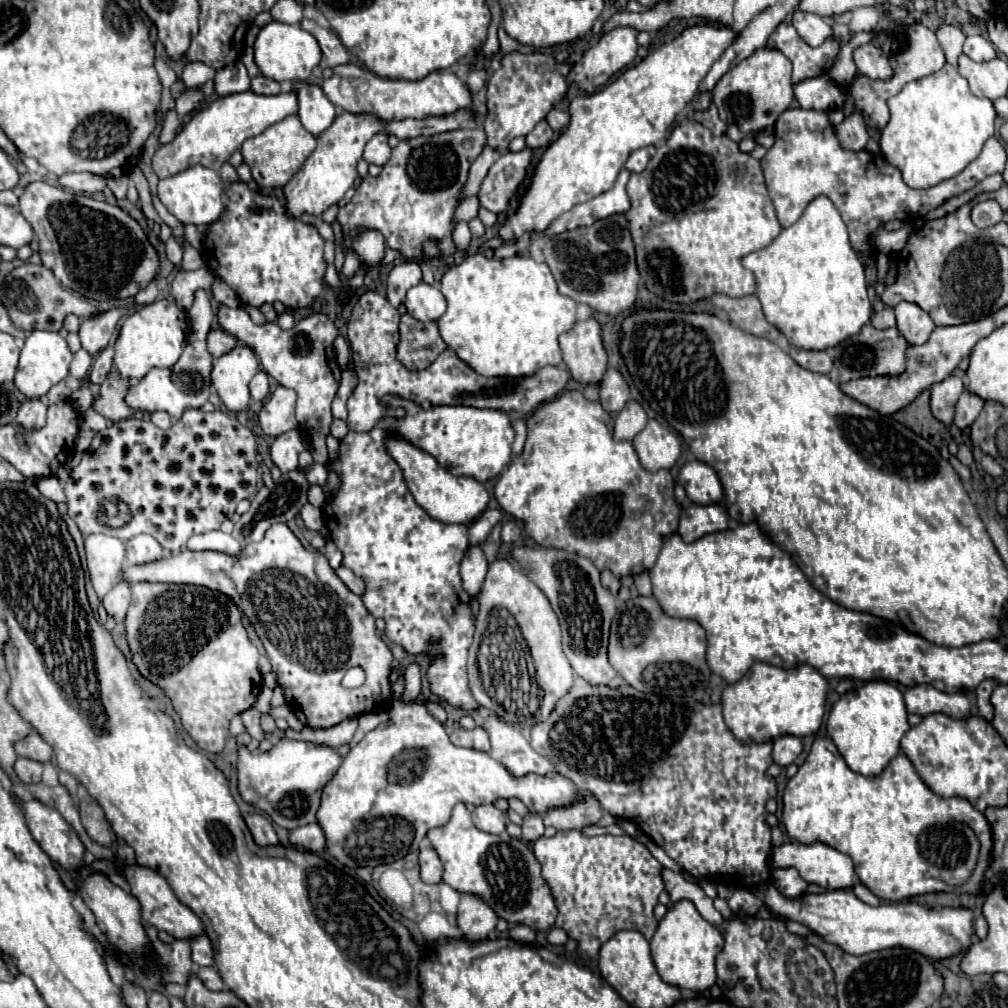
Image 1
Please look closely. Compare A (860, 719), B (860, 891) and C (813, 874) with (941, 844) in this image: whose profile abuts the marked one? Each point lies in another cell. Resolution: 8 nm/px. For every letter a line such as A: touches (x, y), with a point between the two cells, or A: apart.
A: touches (849, 766)
B: touches (869, 890)
C: touches (834, 848)

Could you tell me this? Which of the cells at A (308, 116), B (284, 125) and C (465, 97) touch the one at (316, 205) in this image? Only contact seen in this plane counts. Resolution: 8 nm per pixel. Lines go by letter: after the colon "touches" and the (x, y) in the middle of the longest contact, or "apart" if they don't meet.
A: touches (329, 125)
B: touches (302, 163)
C: touches (402, 119)

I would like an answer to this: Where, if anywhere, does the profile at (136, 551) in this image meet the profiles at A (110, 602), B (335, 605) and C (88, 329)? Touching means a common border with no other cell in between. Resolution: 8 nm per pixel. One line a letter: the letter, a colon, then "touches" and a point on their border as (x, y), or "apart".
A: apart
B: touches (150, 562)
C: apart

